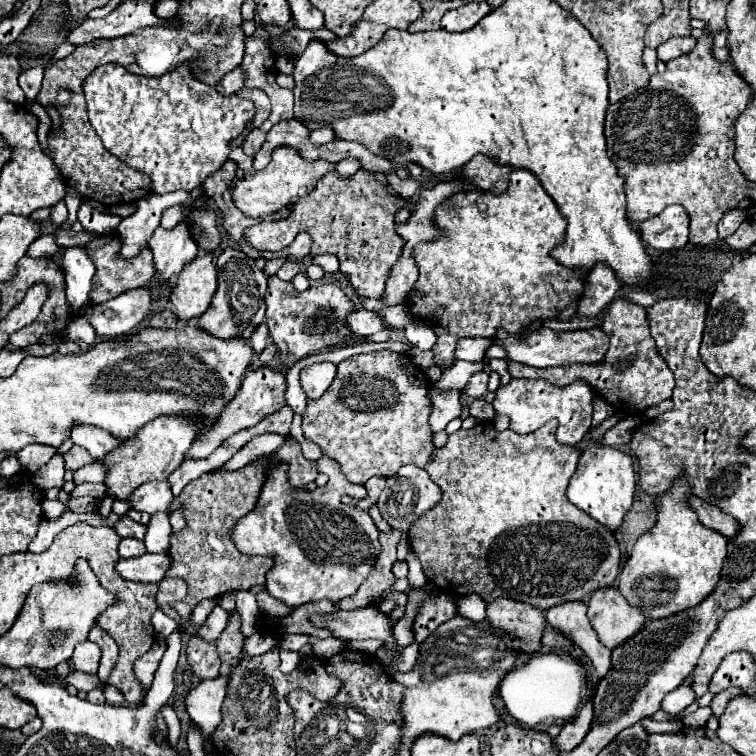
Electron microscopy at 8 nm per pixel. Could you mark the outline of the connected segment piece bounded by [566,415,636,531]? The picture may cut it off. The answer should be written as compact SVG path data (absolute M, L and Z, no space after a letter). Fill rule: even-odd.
M614 415L614 417L606 419L598 429L590 431L590 445L582 453L582 457L578 461L578 469L572 475L570 485L566 489L566 497L568 497L568 501L572 501L572 505L576 505L584 513L588 513L592 519L596 519L598 523L602 523L610 531L620 529L624 515L632 507L634 487L636 487L636 471L632 465L632 457L624 451L618 451L614 447L606 447L602 443L606 429L614 427L616 423L618 423L618 419Z

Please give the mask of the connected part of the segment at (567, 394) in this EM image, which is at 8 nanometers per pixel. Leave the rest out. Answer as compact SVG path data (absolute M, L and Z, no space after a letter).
M512 379L508 385L502 385L494 397L496 415L510 417L510 429L526 435L540 429L550 419L558 421L556 439L564 445L578 445L590 431L592 421L592 389L586 383L572 383L568 387L556 387L544 379Z

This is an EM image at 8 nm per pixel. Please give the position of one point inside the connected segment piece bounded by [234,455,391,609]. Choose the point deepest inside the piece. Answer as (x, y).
(324, 549)

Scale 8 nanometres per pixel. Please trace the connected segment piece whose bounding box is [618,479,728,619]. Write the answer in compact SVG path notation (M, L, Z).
M680 479L676 481L676 487L658 497L660 507L656 525L648 535L642 535L636 541L618 575L620 593L632 607L640 609L646 619L664 619L700 605L720 581L728 539L698 521L696 513L686 503L688 493L688 483Z

